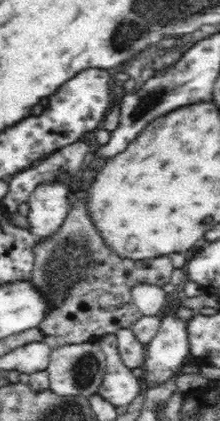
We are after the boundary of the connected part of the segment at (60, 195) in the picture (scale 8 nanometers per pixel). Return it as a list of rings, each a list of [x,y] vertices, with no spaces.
[[[60,182],[41,183],[34,188],[28,198],[29,221],[28,231],[38,239],[47,242],[66,222],[70,201],[67,194],[71,191],[67,184]]]

